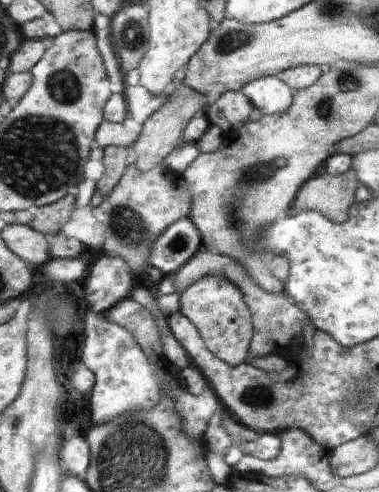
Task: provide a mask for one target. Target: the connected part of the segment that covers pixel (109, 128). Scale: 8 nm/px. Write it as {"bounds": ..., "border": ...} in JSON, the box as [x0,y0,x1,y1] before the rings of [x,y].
{"bounds":[94,119,139,164],"border":[[[102,119],[102,123],[100,123],[94,134],[94,144],[100,148],[110,147],[110,145],[124,147],[128,151],[126,159],[132,164],[137,157],[131,146],[134,141],[138,140],[139,135],[137,132],[128,129],[124,124],[112,123]]]}

